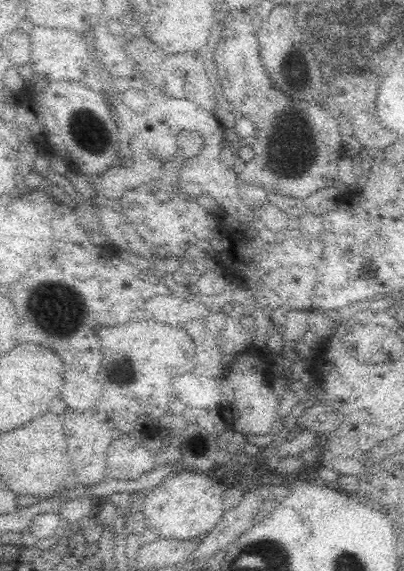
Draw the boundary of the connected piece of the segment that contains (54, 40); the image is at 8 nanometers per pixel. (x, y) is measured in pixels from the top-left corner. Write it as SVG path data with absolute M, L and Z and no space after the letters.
M34 28L30 32L30 46L32 46L32 68L34 74L38 72L40 76L46 78L72 78L78 80L78 83L91 85L95 91L104 92L105 87L100 80L100 72L95 56L90 56L86 50L84 38L74 32L74 30L64 30L64 28Z

